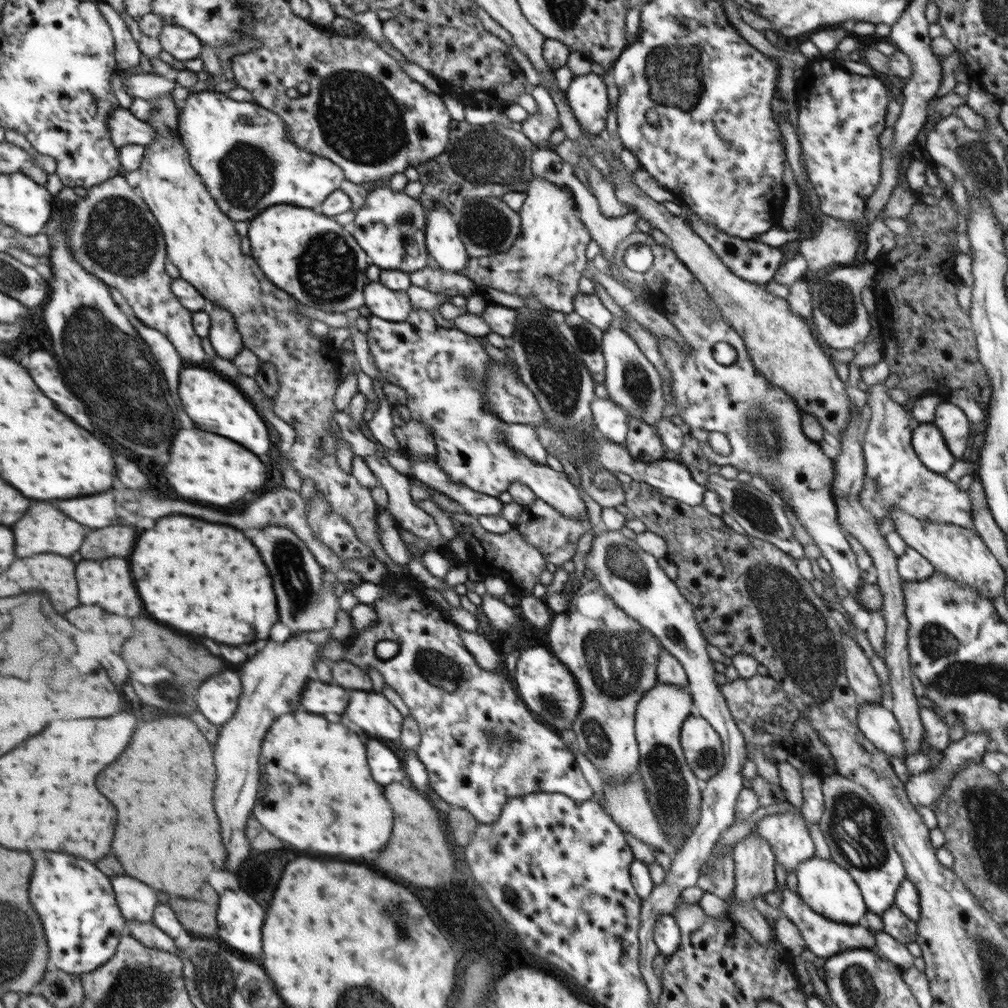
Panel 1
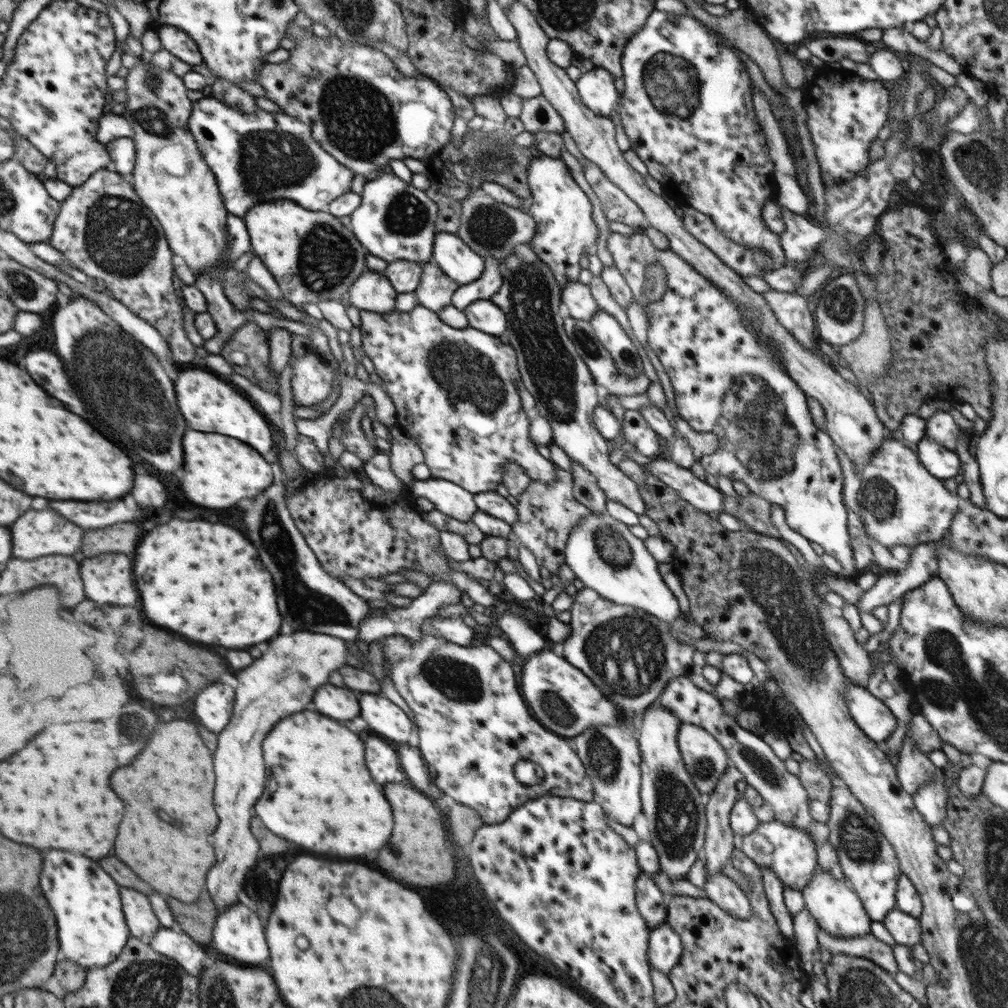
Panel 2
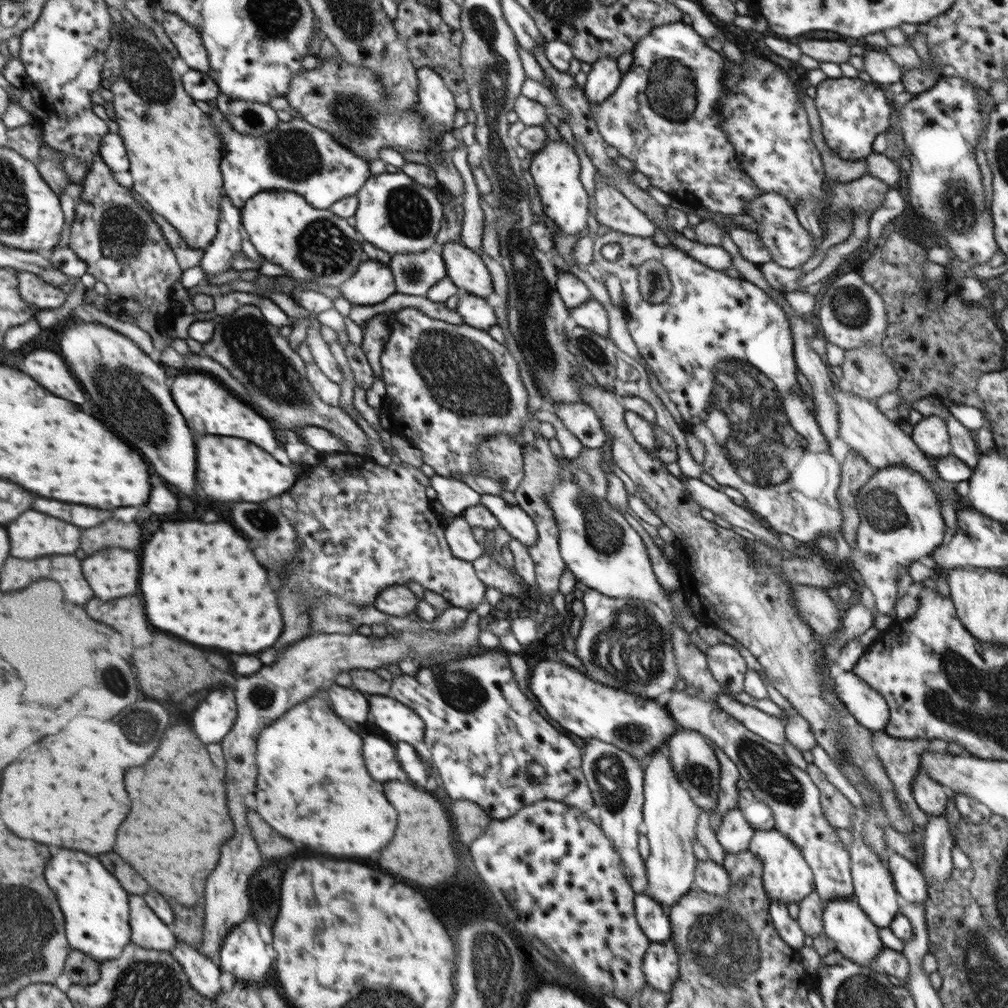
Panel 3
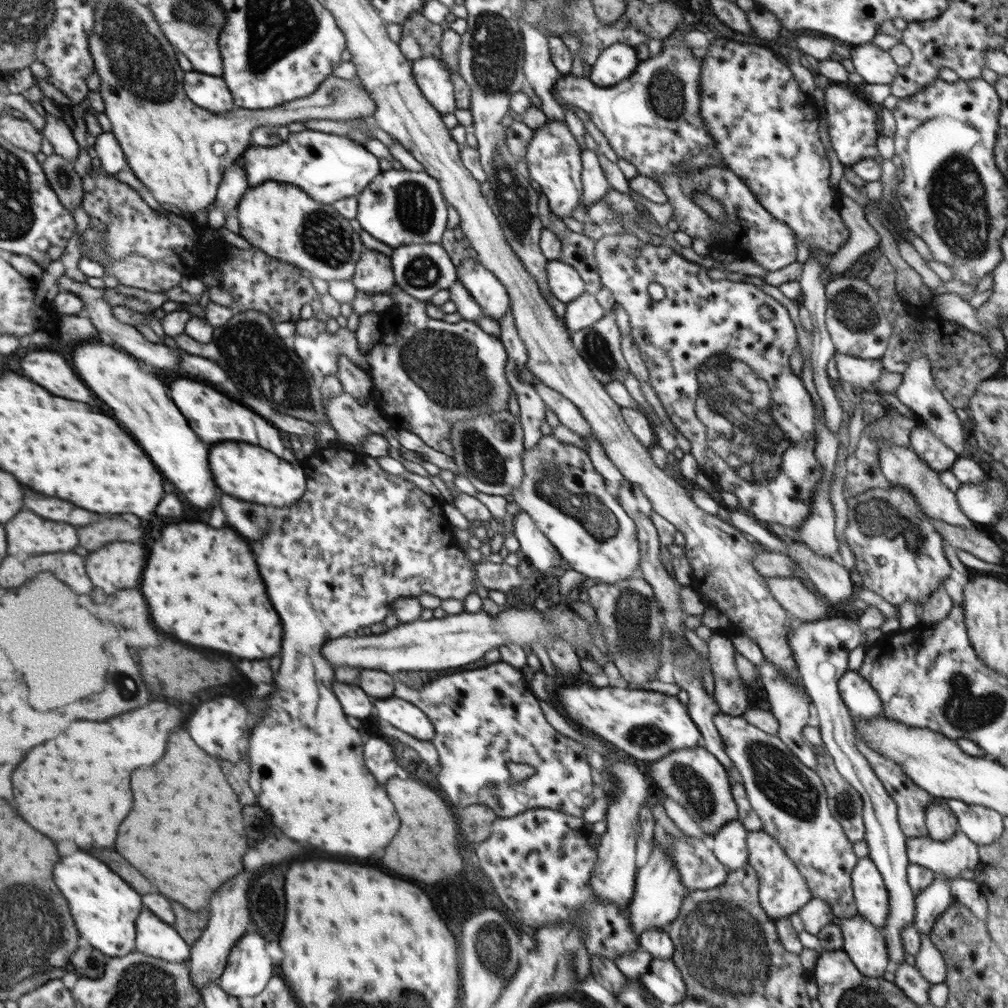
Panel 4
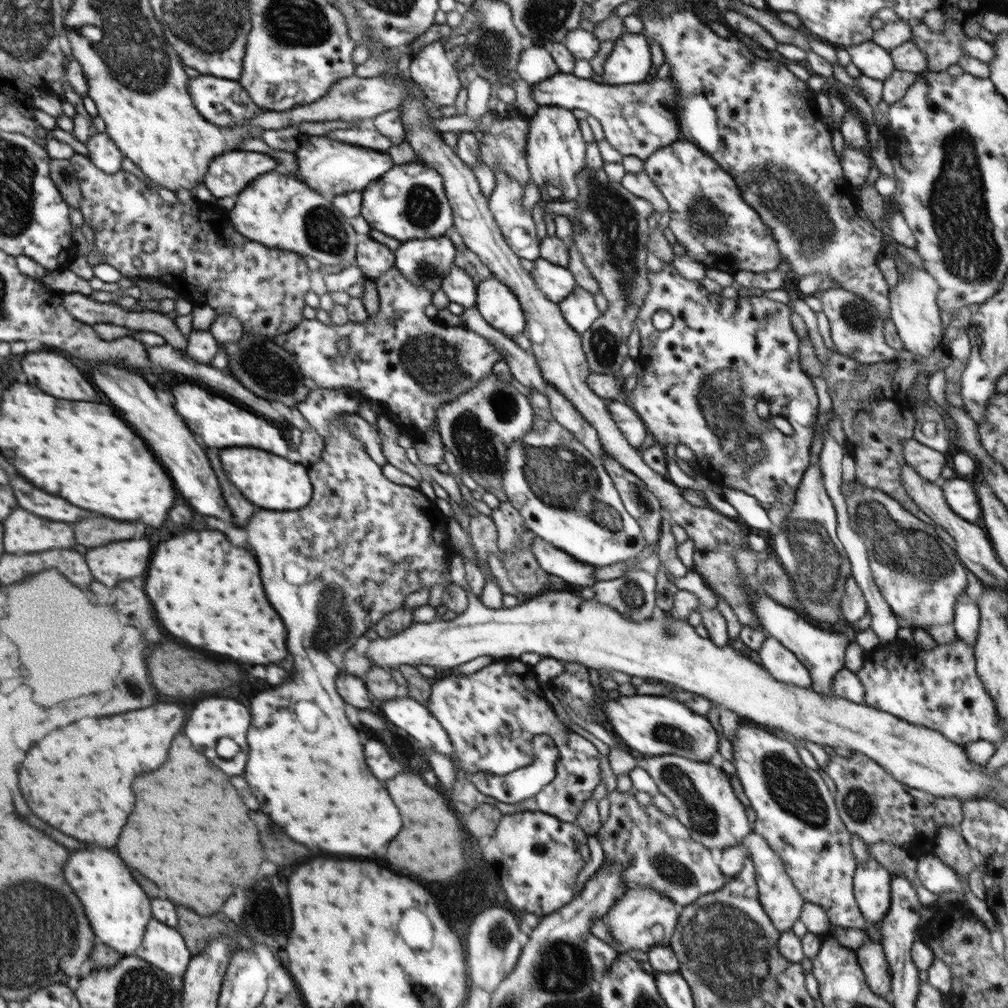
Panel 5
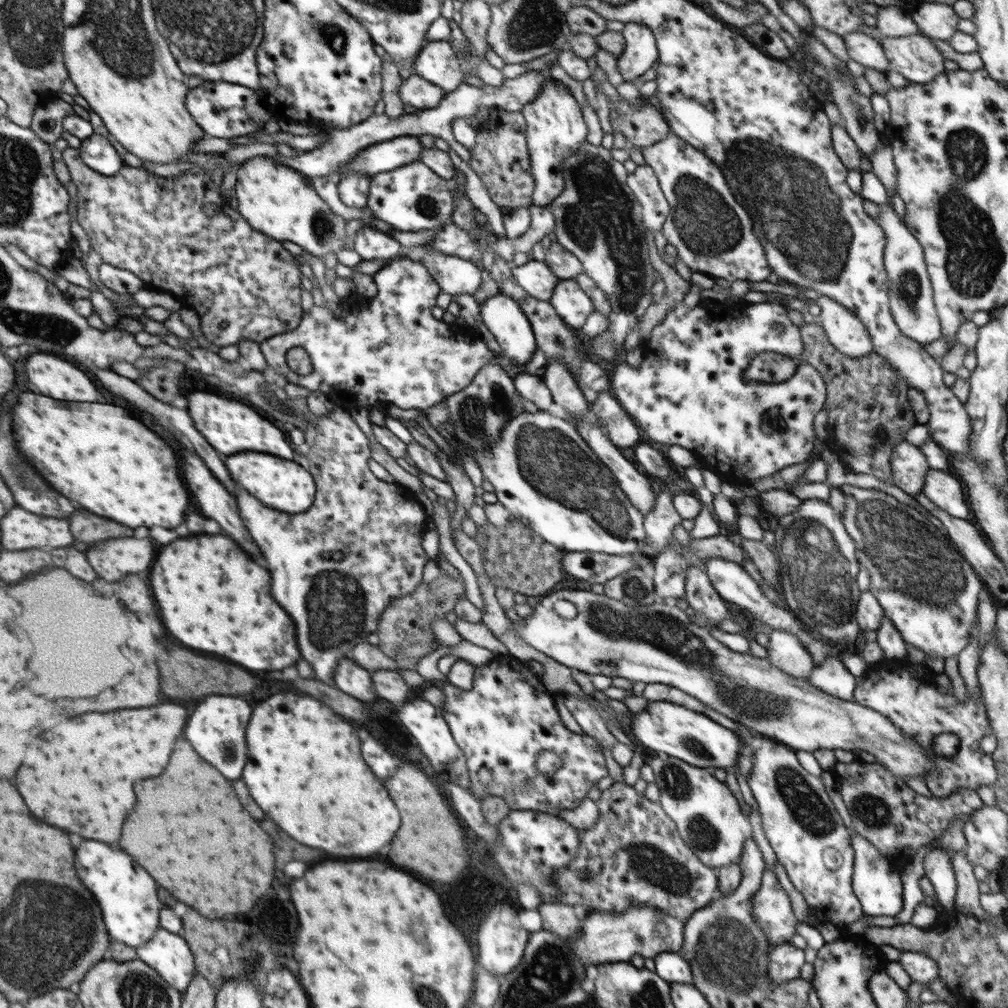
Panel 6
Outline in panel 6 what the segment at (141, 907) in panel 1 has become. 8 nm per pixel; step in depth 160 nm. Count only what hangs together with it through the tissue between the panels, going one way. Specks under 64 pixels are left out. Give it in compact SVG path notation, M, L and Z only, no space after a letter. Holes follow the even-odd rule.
M158 927L148 942L136 947L138 959L153 968L183 995L195 977L195 958L182 934Z

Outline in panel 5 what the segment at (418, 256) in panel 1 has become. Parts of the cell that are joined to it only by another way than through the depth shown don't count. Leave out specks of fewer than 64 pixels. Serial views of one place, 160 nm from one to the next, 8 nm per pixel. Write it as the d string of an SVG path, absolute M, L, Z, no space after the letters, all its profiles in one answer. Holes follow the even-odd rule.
M417 160L394 165L380 179L368 184L362 191L360 216L366 219L372 229L400 242L446 235L448 228L453 225L453 213L445 194L442 176L434 168Z

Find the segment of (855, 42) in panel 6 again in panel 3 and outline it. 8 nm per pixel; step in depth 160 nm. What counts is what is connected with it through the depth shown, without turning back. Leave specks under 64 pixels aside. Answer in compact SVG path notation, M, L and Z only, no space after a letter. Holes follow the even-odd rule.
M872 49L864 51L862 58L863 71L870 75L875 84L883 87L900 82L902 70L887 52L883 53Z

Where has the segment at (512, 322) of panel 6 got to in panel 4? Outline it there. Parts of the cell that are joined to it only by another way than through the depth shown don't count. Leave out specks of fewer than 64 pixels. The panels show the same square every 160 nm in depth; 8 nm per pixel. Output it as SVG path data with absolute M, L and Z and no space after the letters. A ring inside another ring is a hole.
M464 258L462 265L456 267L456 278L482 307L485 316L498 321L511 311L510 295L506 287L474 258Z

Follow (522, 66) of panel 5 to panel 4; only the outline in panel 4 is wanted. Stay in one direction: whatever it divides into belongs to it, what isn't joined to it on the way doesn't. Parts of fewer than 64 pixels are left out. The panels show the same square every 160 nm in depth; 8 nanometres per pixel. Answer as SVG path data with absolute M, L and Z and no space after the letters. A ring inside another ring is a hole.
M519 18L518 24L523 36L523 73L527 83L542 101L541 110L547 118L564 121L566 109L552 97L551 93L562 73L552 62L549 36Z

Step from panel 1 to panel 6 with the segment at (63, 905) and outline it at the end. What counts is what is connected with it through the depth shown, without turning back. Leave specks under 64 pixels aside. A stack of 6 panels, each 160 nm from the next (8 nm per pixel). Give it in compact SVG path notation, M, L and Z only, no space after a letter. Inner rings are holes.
M86 840L76 850L76 870L84 886L96 896L112 940L136 948L155 935L160 927L158 912L162 908L158 900L158 886L132 856L122 850L114 850L104 842Z

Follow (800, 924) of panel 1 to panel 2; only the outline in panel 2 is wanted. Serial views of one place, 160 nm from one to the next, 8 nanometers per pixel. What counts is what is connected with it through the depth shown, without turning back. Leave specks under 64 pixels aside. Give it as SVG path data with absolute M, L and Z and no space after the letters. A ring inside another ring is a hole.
M819 928L818 938L819 946L829 950L832 955L844 953L870 959L891 975L899 971L893 948L878 940L871 932L864 936L857 936L857 938L842 938L841 936L832 936Z

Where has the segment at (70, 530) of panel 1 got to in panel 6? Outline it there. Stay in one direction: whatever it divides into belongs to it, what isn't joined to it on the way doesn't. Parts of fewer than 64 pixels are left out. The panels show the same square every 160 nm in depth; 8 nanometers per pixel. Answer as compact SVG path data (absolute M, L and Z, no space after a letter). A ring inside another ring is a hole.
M12 508L4 520L4 548L6 550L26 550L40 546L68 546L72 544L72 534L66 520L46 518L26 512L24 508Z

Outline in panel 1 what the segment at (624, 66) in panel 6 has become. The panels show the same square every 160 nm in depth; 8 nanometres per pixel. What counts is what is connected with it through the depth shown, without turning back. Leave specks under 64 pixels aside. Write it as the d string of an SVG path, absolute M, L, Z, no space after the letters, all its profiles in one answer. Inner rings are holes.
M595 73L575 76L566 91L568 104L585 134L600 135L608 118L608 93L604 79Z

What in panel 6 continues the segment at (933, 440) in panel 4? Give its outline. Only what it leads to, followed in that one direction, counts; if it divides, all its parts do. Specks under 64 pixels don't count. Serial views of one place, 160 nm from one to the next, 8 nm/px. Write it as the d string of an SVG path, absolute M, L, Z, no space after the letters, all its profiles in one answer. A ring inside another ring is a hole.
M900 441L891 452L889 464L891 483L913 497L921 493L926 471L930 468L920 447Z

